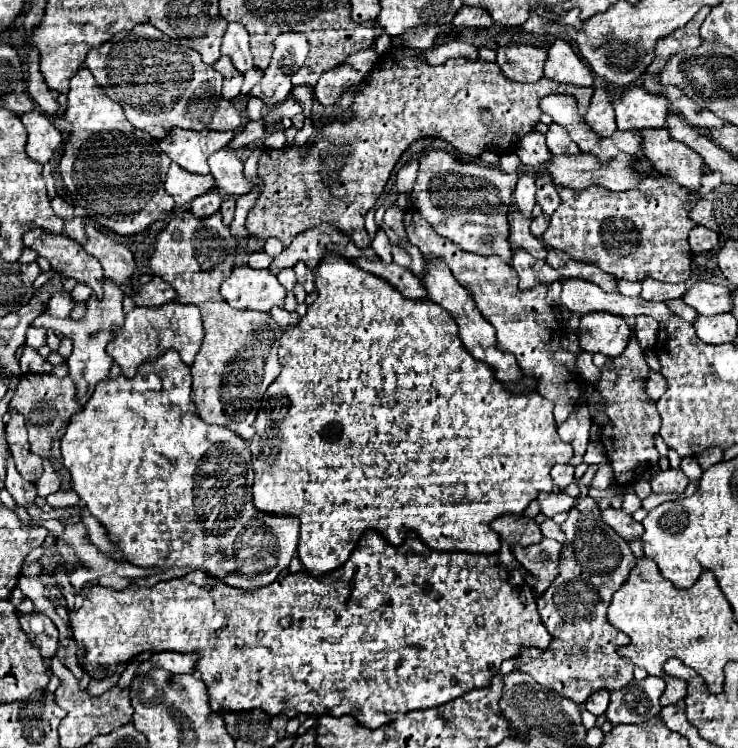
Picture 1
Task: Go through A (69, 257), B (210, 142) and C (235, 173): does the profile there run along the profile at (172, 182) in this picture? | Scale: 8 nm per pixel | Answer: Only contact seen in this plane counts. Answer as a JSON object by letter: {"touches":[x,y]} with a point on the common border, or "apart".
{"A":"apart","B":{"touches":[187,170]},"C":{"touches":[213,179]}}

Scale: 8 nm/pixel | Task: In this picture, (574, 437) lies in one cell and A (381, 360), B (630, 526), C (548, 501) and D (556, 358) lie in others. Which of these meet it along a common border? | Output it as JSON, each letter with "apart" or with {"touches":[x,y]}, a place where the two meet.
{"A":{"touches":[565,442]},"B":"apart","C":"apart","D":{"touches":[569,413]}}

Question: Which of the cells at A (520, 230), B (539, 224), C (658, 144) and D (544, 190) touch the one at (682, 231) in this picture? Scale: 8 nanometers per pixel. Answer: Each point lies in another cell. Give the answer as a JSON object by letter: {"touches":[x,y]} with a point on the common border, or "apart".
{"A":{"touches":[543,243]},"B":{"touches":[547,227]},"C":{"touches":[675,182]},"D":{"touches":[559,203]}}

